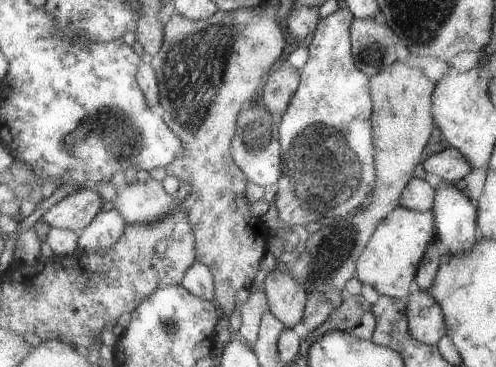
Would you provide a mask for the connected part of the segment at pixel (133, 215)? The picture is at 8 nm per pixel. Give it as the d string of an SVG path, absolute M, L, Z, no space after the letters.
M119 172L119 174L113 176L113 180L110 183L116 188L113 209L119 210L119 214L125 218L128 224L141 224L141 222L149 224L149 222L155 222L155 220L163 218L167 212L171 212L173 206L177 203L175 196L169 194L163 188L163 182L153 178L149 178L143 183L135 178L135 180L127 183L125 174Z

